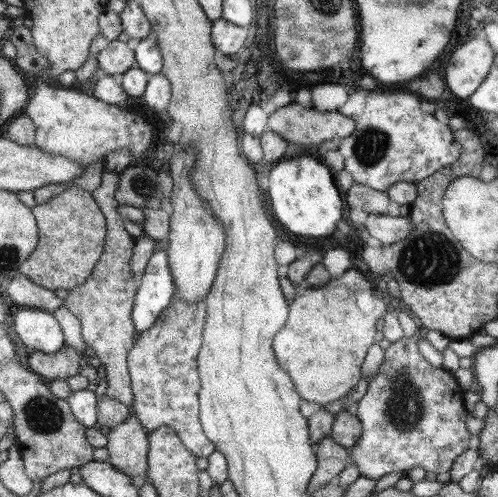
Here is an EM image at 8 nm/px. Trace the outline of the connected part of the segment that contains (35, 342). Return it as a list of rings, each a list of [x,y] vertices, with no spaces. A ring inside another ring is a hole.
[[[24,310],[14,316],[15,330],[30,349],[56,354],[66,344],[66,334],[58,318],[42,310]]]

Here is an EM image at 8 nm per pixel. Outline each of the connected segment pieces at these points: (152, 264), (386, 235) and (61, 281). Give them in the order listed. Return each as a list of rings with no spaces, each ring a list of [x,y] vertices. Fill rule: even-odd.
[[[158,247],[139,278],[139,290],[134,299],[131,317],[138,334],[154,326],[175,297],[175,291],[168,253],[164,247]]]
[[[394,211],[388,215],[370,214],[364,225],[370,235],[381,242],[381,246],[406,239],[415,230],[410,217],[402,217]]]
[[[72,185],[54,196],[49,202],[33,208],[33,212],[39,220],[41,243],[38,250],[30,256],[27,264],[21,268],[21,272],[36,281],[36,284],[53,291],[60,290],[60,288],[72,291],[86,284],[107,251],[108,242],[108,217],[95,197],[95,193]]]

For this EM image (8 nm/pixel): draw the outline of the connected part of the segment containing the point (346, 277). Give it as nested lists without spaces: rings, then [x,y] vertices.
[[[351,269],[344,273],[341,277],[331,278],[324,286],[316,288],[316,290],[308,290],[304,291],[304,294],[300,294],[298,296],[296,294],[296,300],[292,302],[292,320],[288,320],[288,322],[282,327],[280,330],[280,336],[275,336],[274,349],[275,352],[280,352],[280,354],[276,354],[276,360],[280,360],[280,364],[284,364],[284,368],[288,368],[288,372],[292,372],[292,380],[296,380],[294,382],[296,389],[299,392],[299,396],[302,396],[304,400],[308,402],[318,403],[320,406],[324,406],[336,401],[342,400],[342,398],[346,398],[347,394],[350,393],[354,386],[360,382],[361,372],[360,368],[362,368],[362,364],[364,360],[366,360],[366,355],[368,354],[368,349],[372,346],[372,342],[374,342],[374,334],[376,334],[376,322],[385,315],[386,312],[389,312],[393,309],[392,303],[378,298],[376,296],[376,292],[374,292],[374,286],[370,284],[370,281],[357,269]]]

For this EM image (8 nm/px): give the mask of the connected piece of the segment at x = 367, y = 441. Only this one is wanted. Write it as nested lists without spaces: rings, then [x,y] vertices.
[[[419,327],[412,337],[404,336],[386,348],[378,374],[369,380],[365,396],[355,406],[356,416],[363,422],[363,435],[350,449],[350,460],[362,477],[377,481],[392,472],[406,475],[419,466],[438,475],[449,472],[454,462],[469,450],[465,393],[452,374],[434,368],[418,352],[422,334],[425,331]]]

